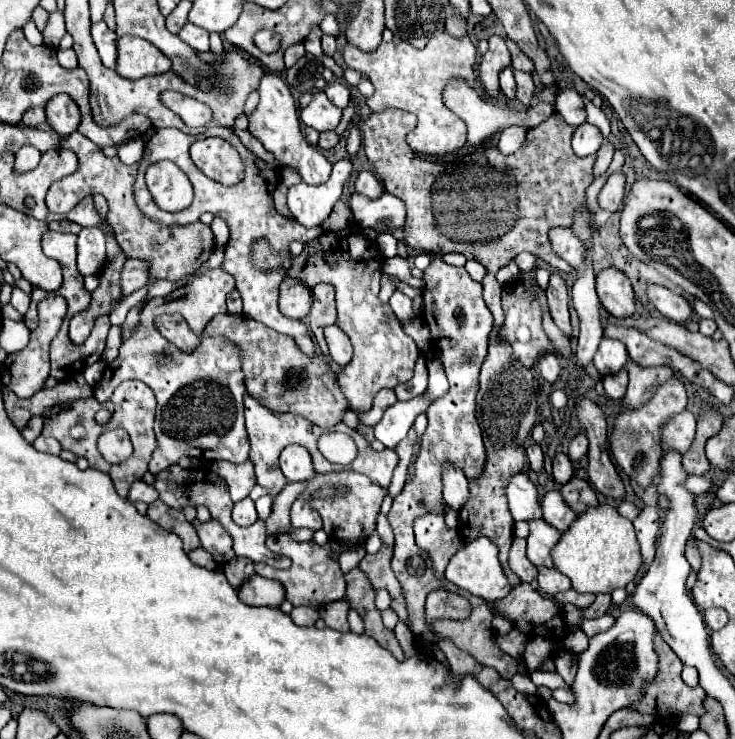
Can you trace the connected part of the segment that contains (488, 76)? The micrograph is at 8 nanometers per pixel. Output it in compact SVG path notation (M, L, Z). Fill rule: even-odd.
M489 37L489 49L487 53L481 57L481 65L479 65L479 85L487 91L487 95L495 97L499 93L499 73L511 67L511 53L503 41L503 37Z

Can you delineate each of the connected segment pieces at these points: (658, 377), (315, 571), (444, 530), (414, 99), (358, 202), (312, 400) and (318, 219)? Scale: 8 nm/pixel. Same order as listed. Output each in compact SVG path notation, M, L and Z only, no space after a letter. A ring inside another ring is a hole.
M629 361L625 369L629 373L629 387L627 387L627 393L623 399L623 403L627 407L639 407L645 401L649 401L651 395L655 393L655 389L673 375L673 369L667 365L641 367L635 361Z
M287 535L267 537L267 547L277 555L287 555L293 563L291 563L289 569L275 569L275 567L269 567L267 563L257 563L255 571L261 577L275 579L275 581L283 583L283 587L287 591L287 599L293 605L309 605L309 607L319 609L319 607L323 607L327 603L333 603L333 601L339 601L339 599L345 597L343 571L341 571L339 563L327 555L325 547L319 547L315 541L297 543Z
M433 511L415 519L415 539L417 545L429 555L435 577L439 581L445 579L445 567L449 559L463 543L459 531L445 525L441 511Z
M441 31L433 37L425 49L417 49L409 43L381 43L375 51L361 51L359 47L347 45L343 51L343 59L349 69L355 69L371 79L375 85L375 93L367 99L367 105L373 109L381 107L397 107L409 111L417 117L417 127L407 133L407 145L421 157L429 157L433 161L455 157L457 151L465 145L465 123L449 111L443 103L443 91L447 81L461 77L471 87L477 83L475 75L475 57L477 49L471 43L469 35L453 37L447 31Z
M353 193L351 211L363 227L385 225L391 229L399 229L405 223L405 205L401 203L401 199L389 193L383 193L377 201L367 201L365 197Z
M217 315L209 321L209 327L205 329L207 335L211 337L221 337L231 341L239 353L241 353L241 367L245 373L245 385L247 385L247 393L259 401L261 405L265 405L267 409L275 411L275 413L295 413L305 417L307 421L311 421L313 425L321 427L321 429L331 429L333 425L337 425L343 419L343 413L349 409L349 403L345 401L345 395L341 395L341 389L337 387L335 381L335 371L331 369L331 365L325 361L325 357L319 353L317 359L309 359L305 357L299 347L295 345L295 341L289 335L281 335L245 315Z
M341 159L333 165L333 173L327 183L315 187L299 183L289 187L287 205L293 217L307 229L321 225L329 217L337 199L341 197L343 185L347 183L349 175L351 175L351 161Z

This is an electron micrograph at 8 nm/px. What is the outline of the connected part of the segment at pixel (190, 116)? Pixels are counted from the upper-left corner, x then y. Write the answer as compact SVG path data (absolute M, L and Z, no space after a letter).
M167 91L161 97L163 97L165 105L171 111L175 111L189 127L205 127L211 121L209 107L205 107L203 103L199 103L193 97L185 97L181 93L171 93L171 91Z

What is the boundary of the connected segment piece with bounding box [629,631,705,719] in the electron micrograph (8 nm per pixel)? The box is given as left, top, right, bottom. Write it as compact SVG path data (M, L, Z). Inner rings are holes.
M655 631L653 635L653 645L655 645L655 651L659 655L659 671L655 675L653 681L645 683L643 687L643 695L639 701L631 703L629 709L633 711L639 711L639 713L649 713L649 715L655 715L657 719L677 719L681 715L705 715L705 709L703 709L703 699L705 699L705 691L703 687L689 687L683 683L681 679L681 659L675 655L675 651L671 647L667 647L667 643L661 639L661 633Z

